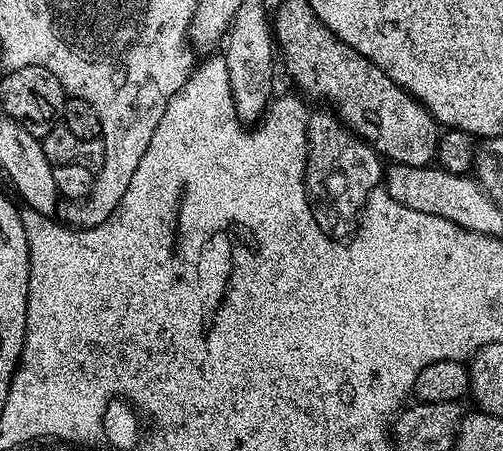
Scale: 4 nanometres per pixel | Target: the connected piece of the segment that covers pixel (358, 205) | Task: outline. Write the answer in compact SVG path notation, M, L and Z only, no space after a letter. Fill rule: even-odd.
M321 108L306 118L306 194L315 226L328 231L331 238L349 239L358 230L368 195L383 180L384 161L338 118L337 112Z

